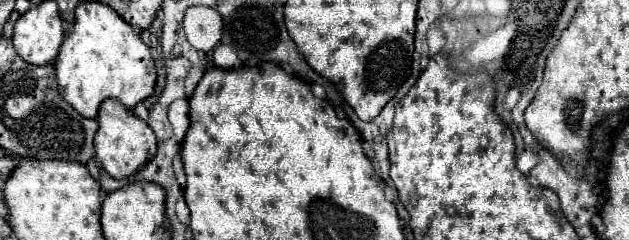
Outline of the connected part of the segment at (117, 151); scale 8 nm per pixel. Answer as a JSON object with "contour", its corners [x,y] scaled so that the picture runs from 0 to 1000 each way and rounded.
{"contour":[[[167,417],[157,442],[154,508],[157,508],[157,533],[151,550],[151,650],[173,733],[186,750],[199,742],[211,725],[215,708],[221,708],[227,683],[234,683],[234,667],[243,658],[250,625],[250,583],[246,583],[243,542],[227,500],[211,483],[208,458],[196,450],[189,425]]]}

